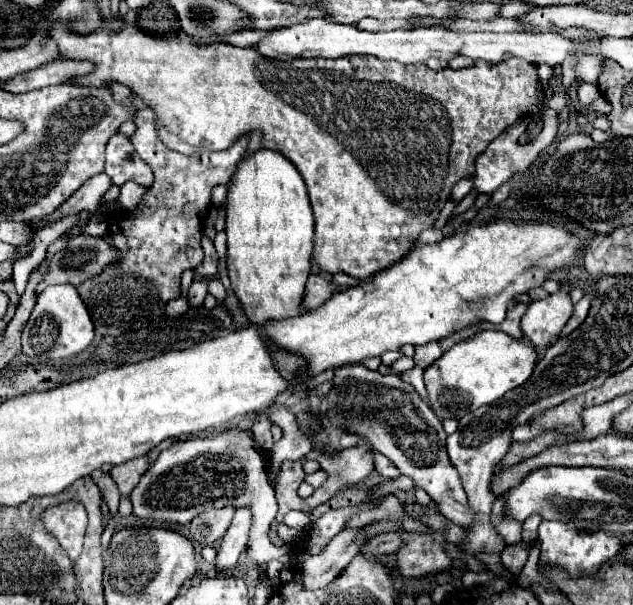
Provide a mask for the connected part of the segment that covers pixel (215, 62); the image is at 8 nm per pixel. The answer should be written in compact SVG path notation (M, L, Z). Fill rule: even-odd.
M107 22L103 28L99 28L97 32L91 32L87 36L79 36L73 34L73 30L67 24L55 24L53 30L53 40L59 46L59 52L63 58L77 58L77 60L89 60L93 62L97 68L93 74L77 78L77 84L83 86L101 86L101 84L109 84L113 80L123 82L125 86L129 86L135 94L141 96L141 100L145 102L145 106L151 106L157 114L157 134L159 138L165 142L165 146L169 146L171 150L177 150L181 154L195 154L201 150L207 152L215 152L215 150L225 150L229 148L241 134L253 132L253 130L263 130L263 146L271 148L271 150L279 150L281 154L285 154L295 168L301 172L305 184L307 184L307 192L309 192L309 200L311 200L311 208L315 214L315 252L313 258L319 264L319 268L323 272L329 274L337 274L337 272L345 272L357 280L365 280L371 274L391 266L393 262L401 260L411 246L415 244L415 240L419 238L419 234L427 228L433 228L439 212L443 210L445 202L451 196L451 188L465 176L475 174L475 160L479 154L485 152L485 148L513 122L517 122L523 116L523 110L529 110L529 106L535 104L537 100L537 86L539 86L539 76L537 76L537 66L533 66L531 62L525 62L521 58L509 58L505 62L499 64L489 64L489 62L475 62L475 66L471 68L463 68L463 70L453 70L453 68L443 68L443 70L431 70L427 64L417 64L417 66L409 66L409 64L401 64L401 62L393 62L393 60L381 60L381 58L365 58L365 56L353 56L353 58L335 58L335 60L325 60L325 58L301 58L301 60L291 60L291 62L277 62L277 60L269 60L263 58L261 54L257 54L257 50L253 48L235 48L229 44L211 44L211 46L197 46L191 38L173 38L173 40L161 40L161 38L153 38L145 32L141 32L137 26L125 26L119 32L113 32Z

